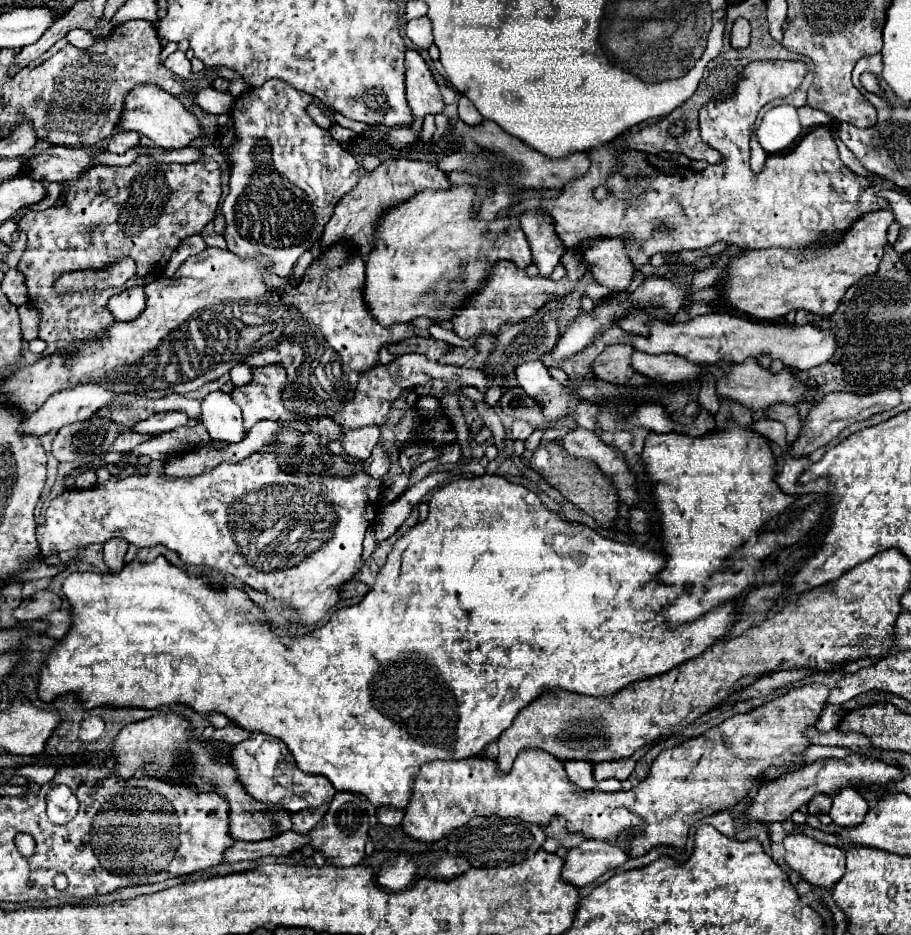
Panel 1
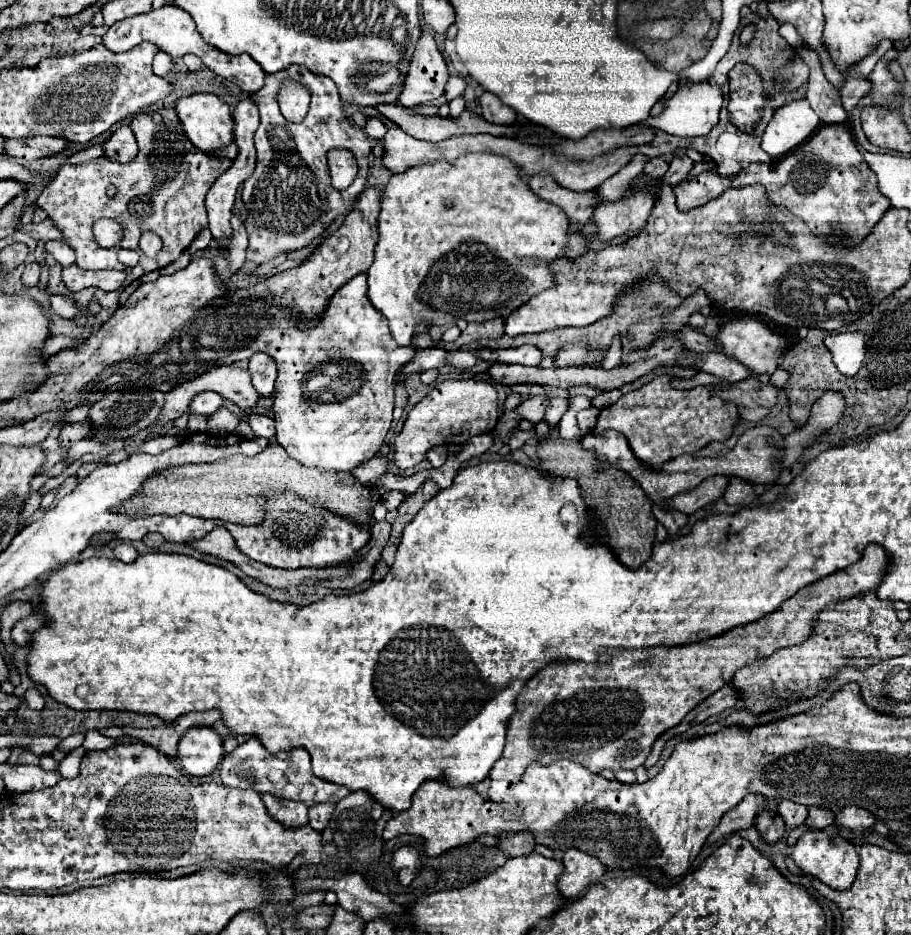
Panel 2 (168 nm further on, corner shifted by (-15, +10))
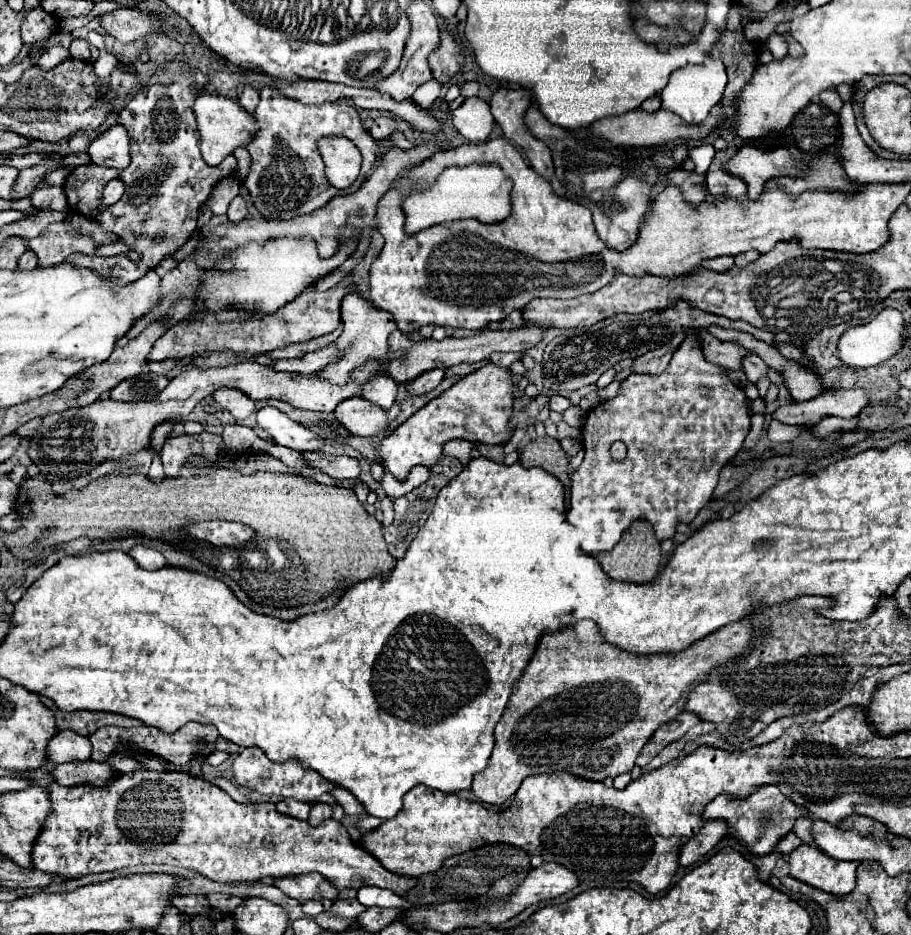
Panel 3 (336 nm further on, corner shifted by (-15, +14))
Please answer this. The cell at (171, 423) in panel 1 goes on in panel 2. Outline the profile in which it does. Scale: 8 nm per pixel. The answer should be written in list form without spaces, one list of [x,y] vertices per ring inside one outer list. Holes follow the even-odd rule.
[[[201,392],[195,396],[195,400],[191,402],[189,412],[201,414],[201,416],[211,416],[217,408],[223,406],[223,398],[215,392]]]

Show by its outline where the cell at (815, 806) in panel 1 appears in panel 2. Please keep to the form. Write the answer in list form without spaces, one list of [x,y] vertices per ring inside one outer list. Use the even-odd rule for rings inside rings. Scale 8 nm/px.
[[[809,808],[809,816],[805,820],[809,830],[825,830],[835,822],[835,814],[831,810],[821,808]]]

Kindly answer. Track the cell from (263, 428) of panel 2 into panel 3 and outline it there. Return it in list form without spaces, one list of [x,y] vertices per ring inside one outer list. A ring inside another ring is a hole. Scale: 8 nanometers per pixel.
[[[265,406],[257,410],[257,424],[279,444],[291,450],[319,450],[325,442],[309,428],[287,418],[285,412]]]

